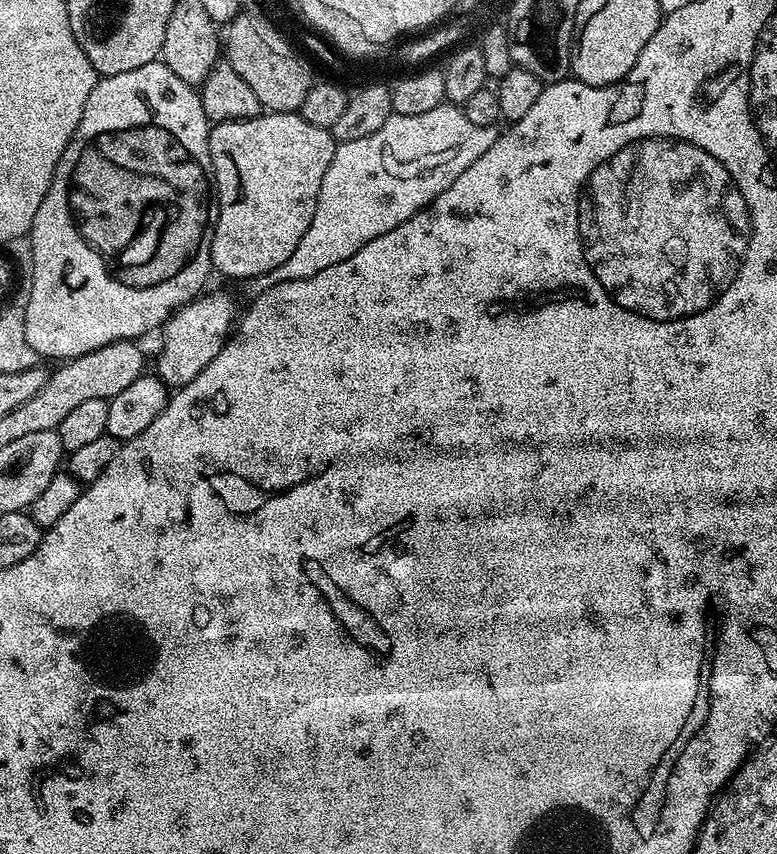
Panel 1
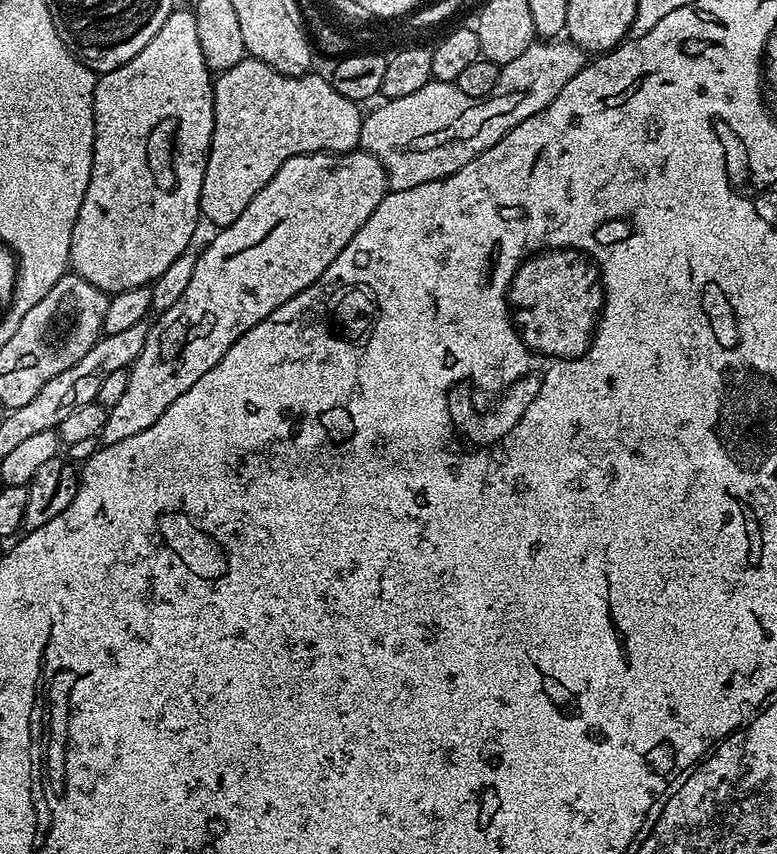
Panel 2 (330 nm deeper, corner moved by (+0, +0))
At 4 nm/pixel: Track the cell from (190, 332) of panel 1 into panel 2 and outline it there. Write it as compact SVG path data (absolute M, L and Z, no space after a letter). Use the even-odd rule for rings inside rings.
M363 150L351 152L312 152L290 158L282 162L278 174L234 218L229 228L221 228L216 237L208 244L208 249L196 257L194 274L186 286L186 294L170 306L170 310L159 313L160 320L151 325L146 346L142 346L142 354L127 369L128 381L122 398L108 409L106 426L99 434L104 444L122 442L122 438L130 438L138 434L138 430L146 430L146 426L154 426L158 418L174 402L174 398L182 398L206 370L218 366L222 362L222 354L246 334L258 322L262 322L278 306L282 306L290 298L294 298L302 290L306 290L322 275L346 250L346 242L362 230L366 218L378 210L378 202L387 196L388 175L374 154Z

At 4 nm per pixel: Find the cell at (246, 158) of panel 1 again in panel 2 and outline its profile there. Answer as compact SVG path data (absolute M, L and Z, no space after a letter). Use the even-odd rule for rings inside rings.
M246 58L215 77L212 89L214 130L200 195L200 215L205 221L216 224L217 229L229 228L234 218L250 206L262 186L278 174L282 162L290 158L312 152L351 152L359 145L364 121L361 105L350 98L342 98L327 75L316 75L287 76L266 66L266 62Z

